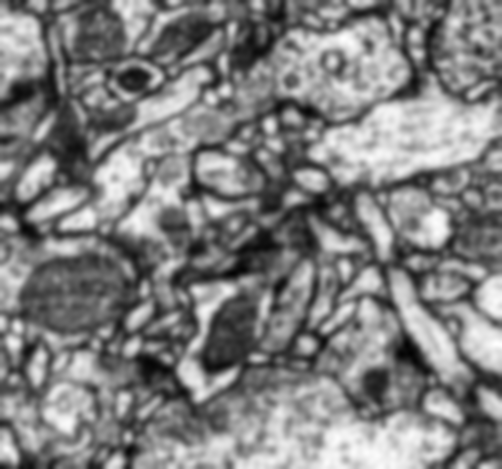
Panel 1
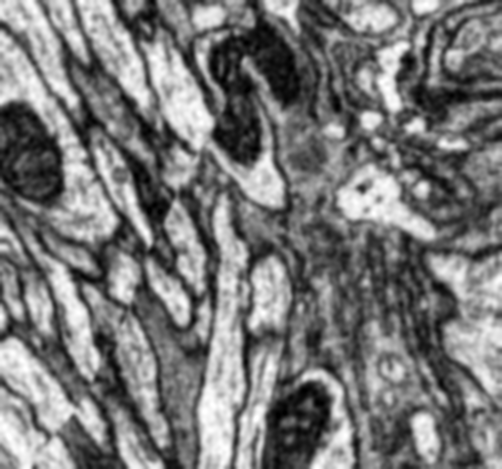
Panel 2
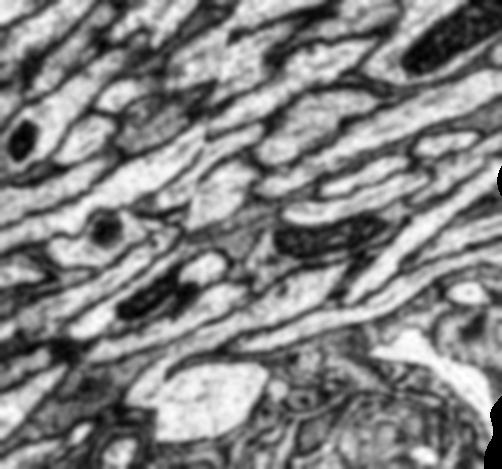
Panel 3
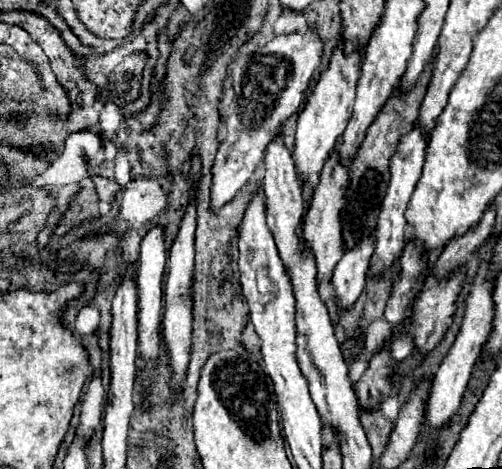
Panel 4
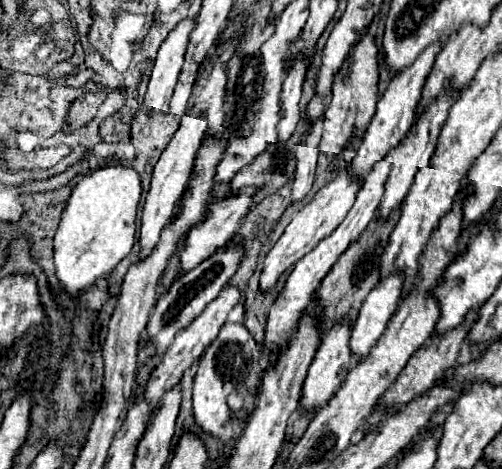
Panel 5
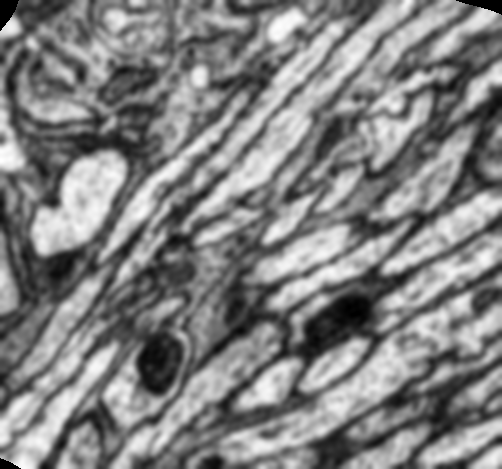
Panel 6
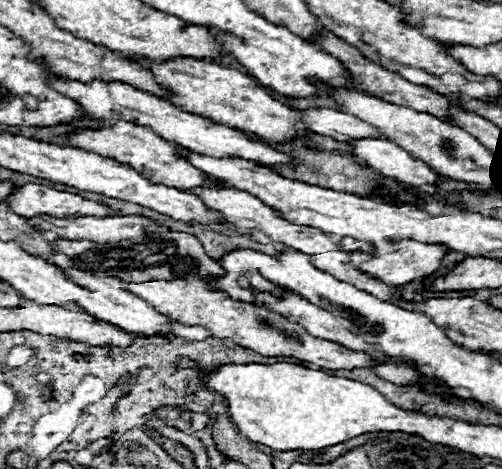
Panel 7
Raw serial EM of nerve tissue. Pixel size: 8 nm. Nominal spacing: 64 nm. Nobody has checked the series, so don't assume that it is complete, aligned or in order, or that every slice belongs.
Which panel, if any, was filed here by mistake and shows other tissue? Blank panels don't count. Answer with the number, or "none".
1

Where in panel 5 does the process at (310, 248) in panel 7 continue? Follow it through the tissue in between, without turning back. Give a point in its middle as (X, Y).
(321, 218)

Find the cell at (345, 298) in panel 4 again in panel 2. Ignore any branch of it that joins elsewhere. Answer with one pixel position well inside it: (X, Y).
(165, 287)

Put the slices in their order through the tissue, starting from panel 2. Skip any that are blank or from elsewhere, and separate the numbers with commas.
2, 4, 6, 5, 3, 7

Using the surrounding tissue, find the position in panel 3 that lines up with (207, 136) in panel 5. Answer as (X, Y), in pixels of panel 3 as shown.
(308, 311)

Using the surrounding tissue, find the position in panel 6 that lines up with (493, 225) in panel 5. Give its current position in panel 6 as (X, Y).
(471, 341)

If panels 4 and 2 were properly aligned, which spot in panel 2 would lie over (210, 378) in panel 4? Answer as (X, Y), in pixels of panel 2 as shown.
(331, 392)

